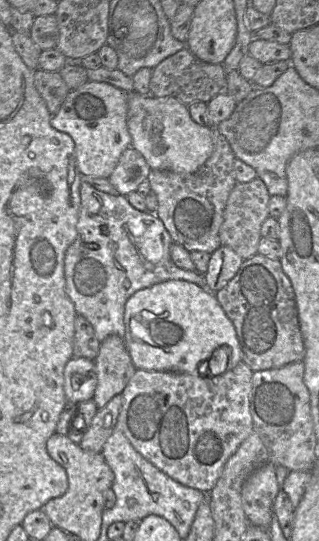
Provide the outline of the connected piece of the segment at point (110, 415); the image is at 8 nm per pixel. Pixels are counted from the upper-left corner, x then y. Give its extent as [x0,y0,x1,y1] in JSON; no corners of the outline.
[79,395,122,453]

